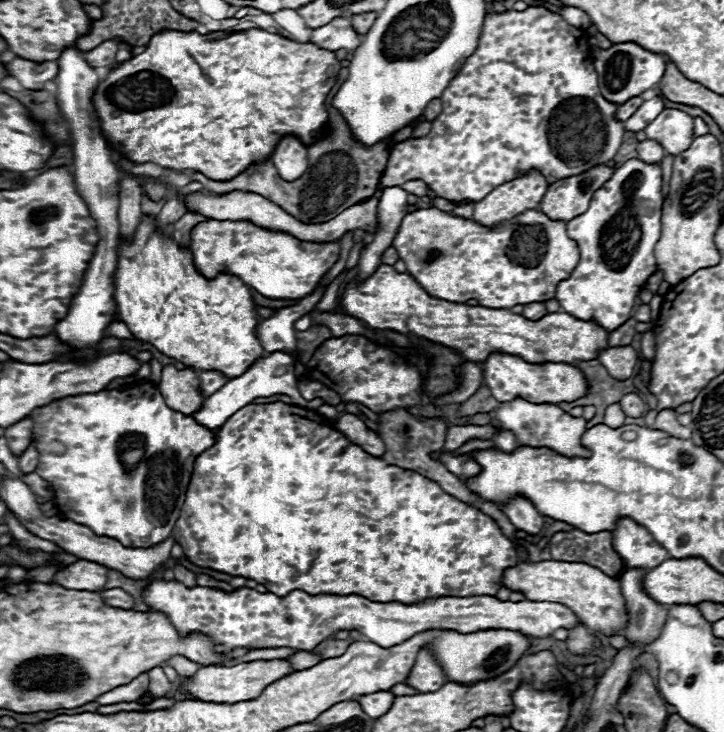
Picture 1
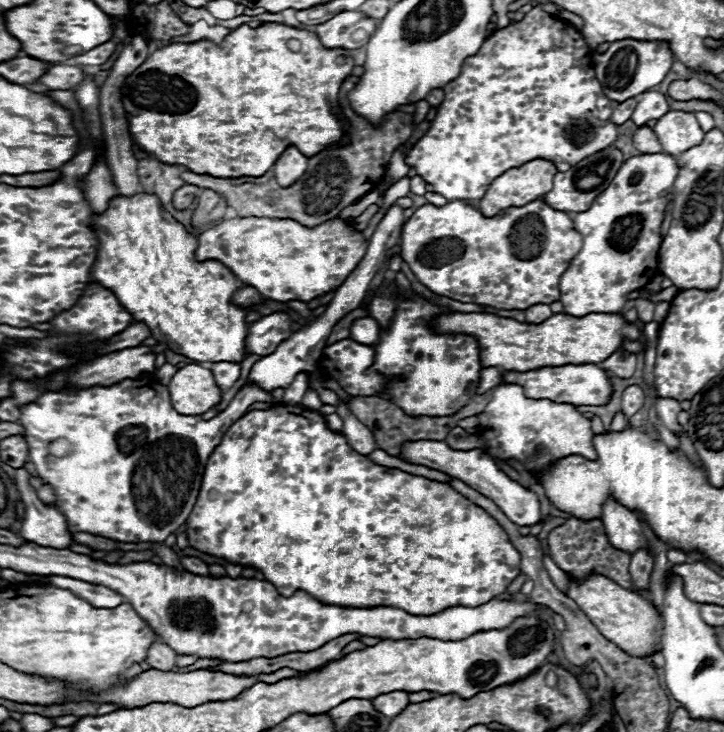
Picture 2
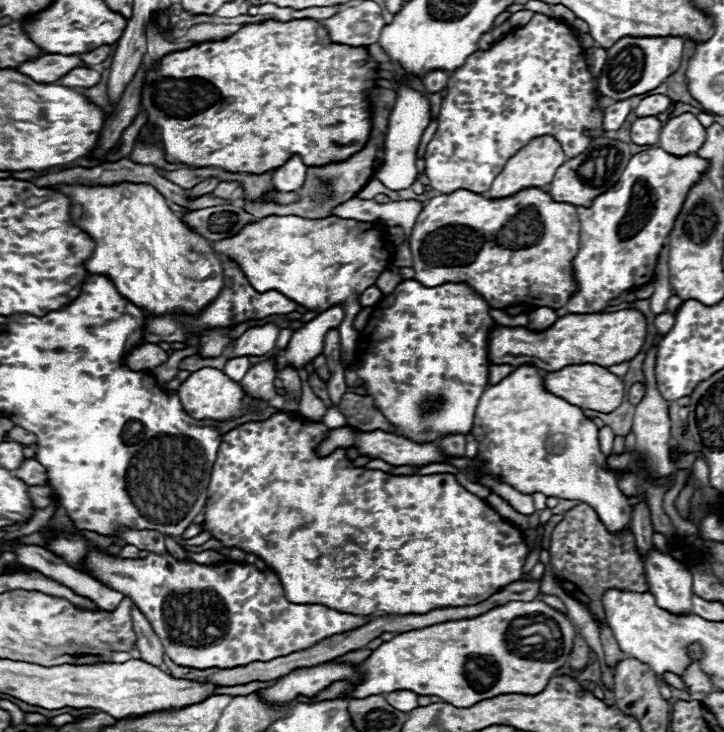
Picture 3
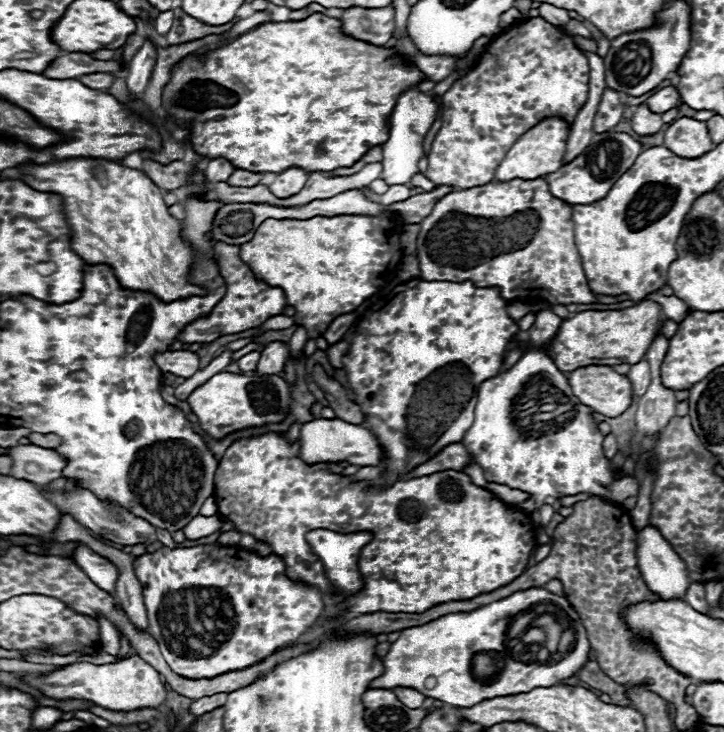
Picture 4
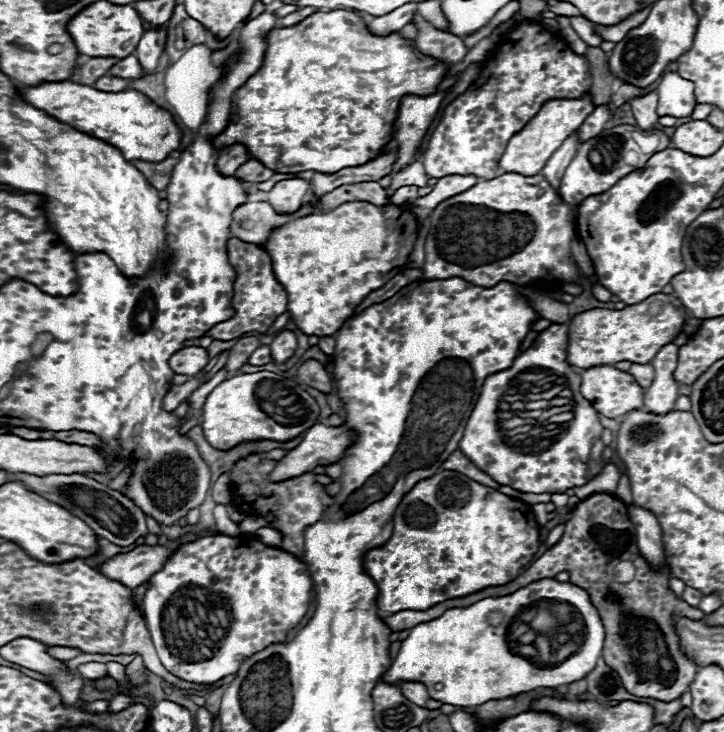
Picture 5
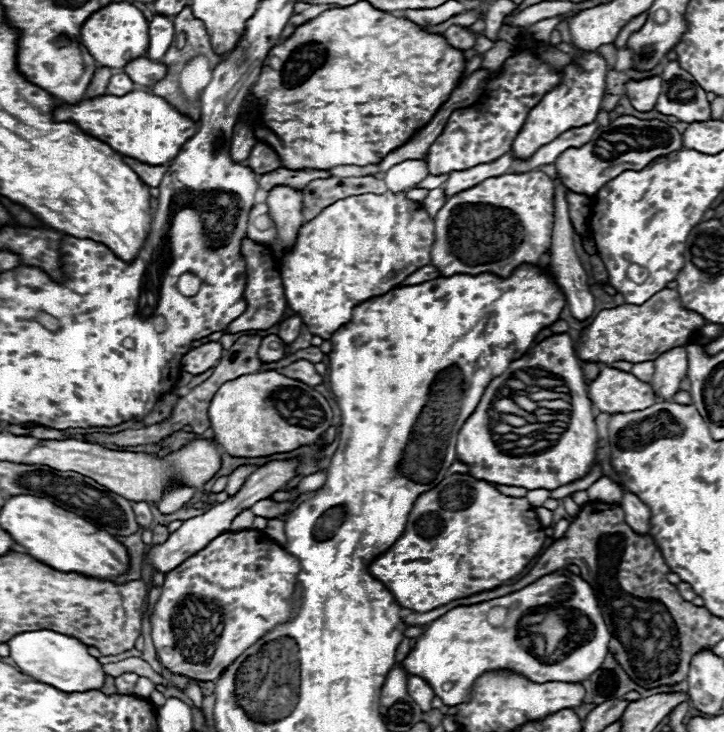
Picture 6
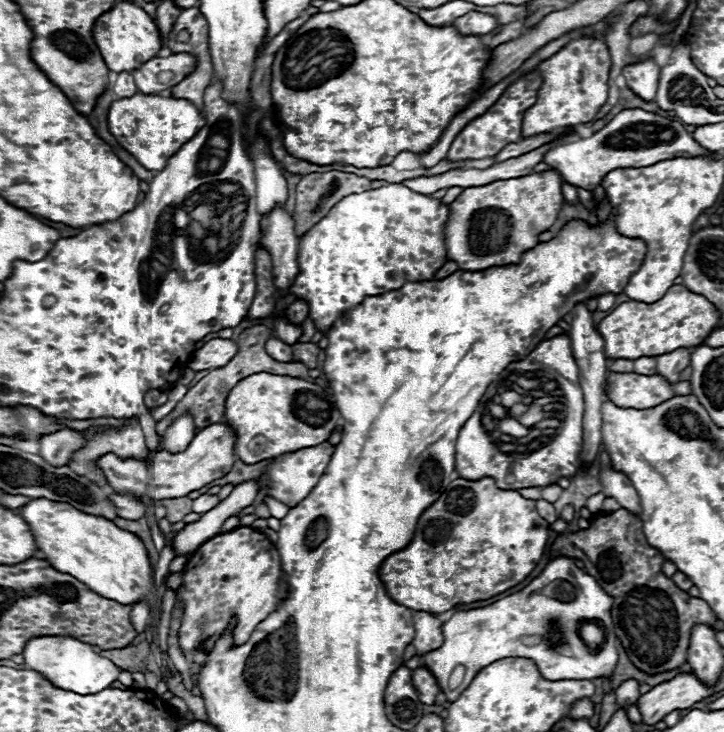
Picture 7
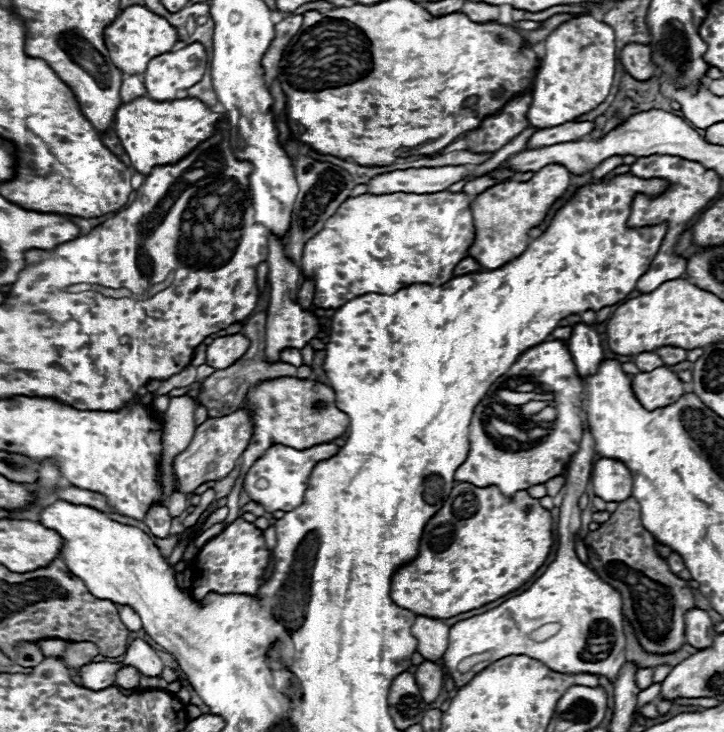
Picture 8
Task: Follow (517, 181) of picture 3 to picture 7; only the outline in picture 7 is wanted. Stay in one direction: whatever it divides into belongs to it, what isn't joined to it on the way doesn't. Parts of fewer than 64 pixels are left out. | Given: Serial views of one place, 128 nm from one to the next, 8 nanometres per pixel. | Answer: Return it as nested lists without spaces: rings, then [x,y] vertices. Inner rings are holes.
[[[578,38],[566,48],[538,64],[542,74],[542,88],[538,100],[524,114],[522,138],[532,138],[538,134],[550,134],[558,128],[570,128],[594,120],[598,110],[608,98],[608,72],[610,72],[610,52],[602,38]]]

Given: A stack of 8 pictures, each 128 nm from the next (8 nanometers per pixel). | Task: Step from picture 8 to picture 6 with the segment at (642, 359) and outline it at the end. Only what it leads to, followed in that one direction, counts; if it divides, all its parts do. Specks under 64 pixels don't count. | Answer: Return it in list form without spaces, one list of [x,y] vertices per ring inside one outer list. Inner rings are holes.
[[[640,362],[640,364],[634,364],[632,370],[630,370],[638,380],[642,382],[652,382],[652,376],[654,376],[654,364],[652,362]]]

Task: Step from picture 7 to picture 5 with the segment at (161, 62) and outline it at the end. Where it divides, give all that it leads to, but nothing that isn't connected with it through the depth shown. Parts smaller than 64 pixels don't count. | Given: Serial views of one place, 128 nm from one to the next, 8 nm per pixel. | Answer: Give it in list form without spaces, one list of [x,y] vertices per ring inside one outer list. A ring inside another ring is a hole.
[[[128,56],[120,62],[116,62],[110,70],[110,76],[118,76],[118,78],[142,78],[142,68],[136,56]]]

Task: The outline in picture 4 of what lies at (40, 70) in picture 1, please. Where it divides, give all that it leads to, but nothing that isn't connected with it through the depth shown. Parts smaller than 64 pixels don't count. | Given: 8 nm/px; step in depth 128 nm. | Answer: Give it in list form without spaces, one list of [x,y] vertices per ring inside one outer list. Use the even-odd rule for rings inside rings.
[[[96,72],[96,74],[84,74],[78,78],[84,86],[88,88],[94,88],[94,90],[106,90],[110,88],[114,76],[112,74],[106,74],[106,72]]]

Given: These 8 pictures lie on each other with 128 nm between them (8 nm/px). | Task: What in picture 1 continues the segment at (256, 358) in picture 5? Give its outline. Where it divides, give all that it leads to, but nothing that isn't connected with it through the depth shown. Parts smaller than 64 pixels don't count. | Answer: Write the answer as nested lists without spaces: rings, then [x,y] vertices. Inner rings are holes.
[[[198,372],[198,380],[204,396],[212,396],[212,392],[218,392],[228,382],[220,372]]]

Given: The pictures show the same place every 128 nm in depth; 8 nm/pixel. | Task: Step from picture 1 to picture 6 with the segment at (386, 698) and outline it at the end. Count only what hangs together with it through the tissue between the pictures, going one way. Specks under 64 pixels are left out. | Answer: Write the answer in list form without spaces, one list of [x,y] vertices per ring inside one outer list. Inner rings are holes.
[[[410,676],[406,684],[408,684],[408,694],[416,700],[416,704],[422,708],[422,712],[428,712],[430,710],[430,702],[434,698],[432,688],[418,676]]]

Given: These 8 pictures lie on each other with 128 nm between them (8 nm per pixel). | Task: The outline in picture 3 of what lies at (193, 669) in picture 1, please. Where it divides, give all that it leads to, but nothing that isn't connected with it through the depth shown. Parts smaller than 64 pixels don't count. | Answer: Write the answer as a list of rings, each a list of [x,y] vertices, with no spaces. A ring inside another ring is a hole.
[[[132,606],[132,624],[134,624],[134,632],[136,632],[136,646],[142,654],[142,660],[148,660],[150,664],[162,666],[162,658],[164,658],[164,646],[160,642],[160,638],[156,636],[156,632],[152,630],[150,622],[144,618],[144,614]]]

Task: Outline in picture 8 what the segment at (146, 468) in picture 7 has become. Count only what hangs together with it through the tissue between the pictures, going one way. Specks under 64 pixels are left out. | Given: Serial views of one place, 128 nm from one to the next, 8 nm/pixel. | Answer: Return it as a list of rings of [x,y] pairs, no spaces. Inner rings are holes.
[[[244,408],[222,418],[208,418],[204,424],[196,428],[196,434],[190,446],[174,458],[172,466],[178,482],[178,492],[192,494],[204,482],[226,478],[234,470],[250,438],[252,438],[252,420]]]

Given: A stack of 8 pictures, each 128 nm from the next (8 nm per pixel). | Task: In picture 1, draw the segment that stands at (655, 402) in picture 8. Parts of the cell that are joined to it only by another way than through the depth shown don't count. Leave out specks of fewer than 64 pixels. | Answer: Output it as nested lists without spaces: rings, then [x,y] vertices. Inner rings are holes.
[[[494,352],[484,362],[480,362],[480,368],[484,372],[484,386],[490,388],[492,396],[498,402],[510,402],[516,396],[520,396],[526,402],[532,404],[558,404],[558,402],[572,402],[586,394],[586,380],[582,372],[570,364],[556,364],[556,362],[544,362],[544,364],[530,364],[518,356]]]

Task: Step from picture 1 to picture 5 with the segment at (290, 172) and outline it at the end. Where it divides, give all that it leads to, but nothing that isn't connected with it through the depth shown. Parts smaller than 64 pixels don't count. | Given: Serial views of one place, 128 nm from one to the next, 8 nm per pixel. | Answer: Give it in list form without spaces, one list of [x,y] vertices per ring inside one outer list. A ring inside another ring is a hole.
[[[300,176],[280,180],[268,192],[268,202],[278,212],[294,212],[304,202],[304,196],[308,194],[308,186],[310,186],[308,180],[304,180]]]

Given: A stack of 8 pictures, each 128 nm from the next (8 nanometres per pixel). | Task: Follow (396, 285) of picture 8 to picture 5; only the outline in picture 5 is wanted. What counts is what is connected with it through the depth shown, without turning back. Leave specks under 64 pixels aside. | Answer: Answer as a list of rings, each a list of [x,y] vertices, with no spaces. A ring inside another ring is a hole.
[[[344,202],[326,214],[310,214],[274,228],[260,248],[270,256],[274,276],[288,294],[294,324],[308,336],[332,336],[372,290],[404,270],[416,232],[416,216],[406,206]]]

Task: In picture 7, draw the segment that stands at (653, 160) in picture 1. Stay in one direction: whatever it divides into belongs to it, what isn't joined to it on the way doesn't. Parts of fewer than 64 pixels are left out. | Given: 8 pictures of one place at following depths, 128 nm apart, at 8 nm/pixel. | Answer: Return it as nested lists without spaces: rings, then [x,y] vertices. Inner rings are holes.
[[[652,58],[626,66],[622,70],[622,76],[626,78],[628,88],[642,100],[650,102],[656,98],[656,90],[658,90],[658,82],[660,82],[660,66]]]

